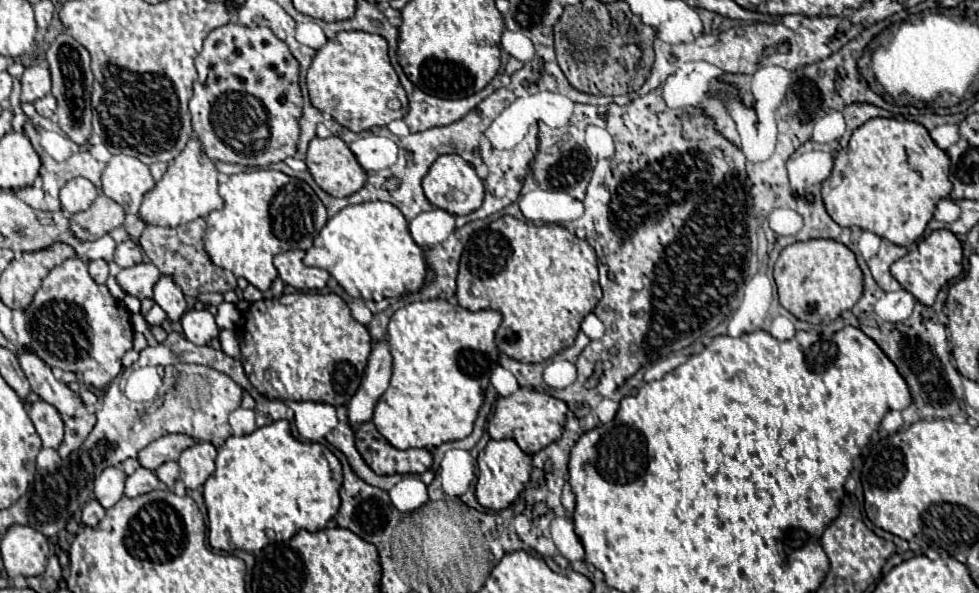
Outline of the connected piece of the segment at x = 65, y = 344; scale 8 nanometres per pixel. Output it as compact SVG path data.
M78 256L66 258L60 266L54 266L48 276L42 280L42 286L36 290L34 300L26 308L26 320L30 326L30 346L34 352L52 368L68 370L78 376L90 388L102 388L110 384L122 370L122 356L132 348L132 322L126 306L116 300L106 284L98 284L88 274L88 264Z

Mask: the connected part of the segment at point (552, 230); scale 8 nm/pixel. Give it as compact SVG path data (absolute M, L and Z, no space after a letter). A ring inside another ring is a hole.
M502 216L470 236L458 272L456 300L470 312L496 310L502 316L502 326L496 330L496 346L506 356L518 362L546 362L562 350L574 346L580 322L590 314L602 298L598 284L596 252L586 242L570 234L564 226L534 226L512 216Z

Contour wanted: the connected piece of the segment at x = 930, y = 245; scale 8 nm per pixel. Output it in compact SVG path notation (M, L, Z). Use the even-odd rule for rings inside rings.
M934 230L924 242L918 244L916 252L910 250L904 258L894 262L890 272L900 282L900 286L908 290L920 304L932 306L936 294L948 282L948 278L954 278L962 272L962 246L950 230Z

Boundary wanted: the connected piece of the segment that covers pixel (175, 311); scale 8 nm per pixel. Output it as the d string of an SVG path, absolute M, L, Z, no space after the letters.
M162 276L158 280L158 284L154 286L154 302L166 312L170 322L178 322L182 318L182 314L186 312L186 300L182 290L178 290L178 286L174 284L172 278Z

